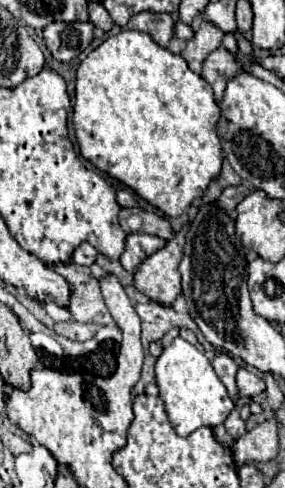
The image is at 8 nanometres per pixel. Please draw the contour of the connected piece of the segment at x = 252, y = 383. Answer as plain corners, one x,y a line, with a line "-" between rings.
240,367
240,369
238,369
236,383
238,383
238,391
240,391
240,395
246,395
246,397
258,395
258,393
262,393
262,391
266,389
264,381
258,379
254,373
250,373
246,367

